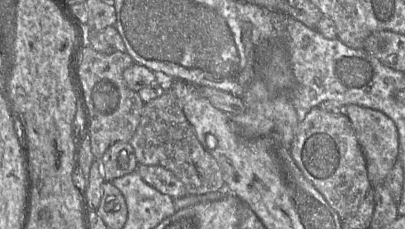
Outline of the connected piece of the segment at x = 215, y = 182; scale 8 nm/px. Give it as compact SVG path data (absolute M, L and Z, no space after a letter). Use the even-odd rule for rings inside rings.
M167 89L158 98L144 104L139 125L129 142L138 165L159 165L175 174L190 195L225 190L219 163L199 142L175 94Z

